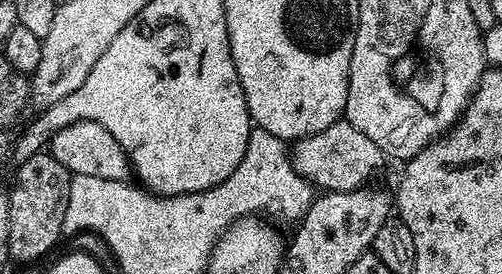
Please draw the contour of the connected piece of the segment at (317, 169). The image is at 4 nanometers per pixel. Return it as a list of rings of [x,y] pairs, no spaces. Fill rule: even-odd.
[[[344,120],[310,138],[300,139],[294,146],[297,146],[291,150],[294,172],[321,192],[346,194],[362,189],[368,183],[365,181],[380,168],[383,161],[380,148],[368,136],[363,136],[359,128]]]

